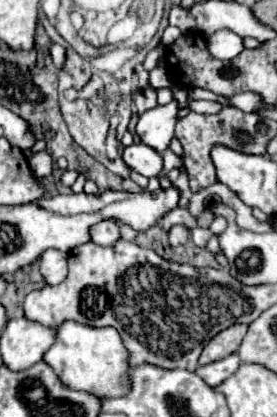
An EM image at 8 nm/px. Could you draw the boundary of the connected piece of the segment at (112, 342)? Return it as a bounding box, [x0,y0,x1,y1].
[44,321,130,397]

